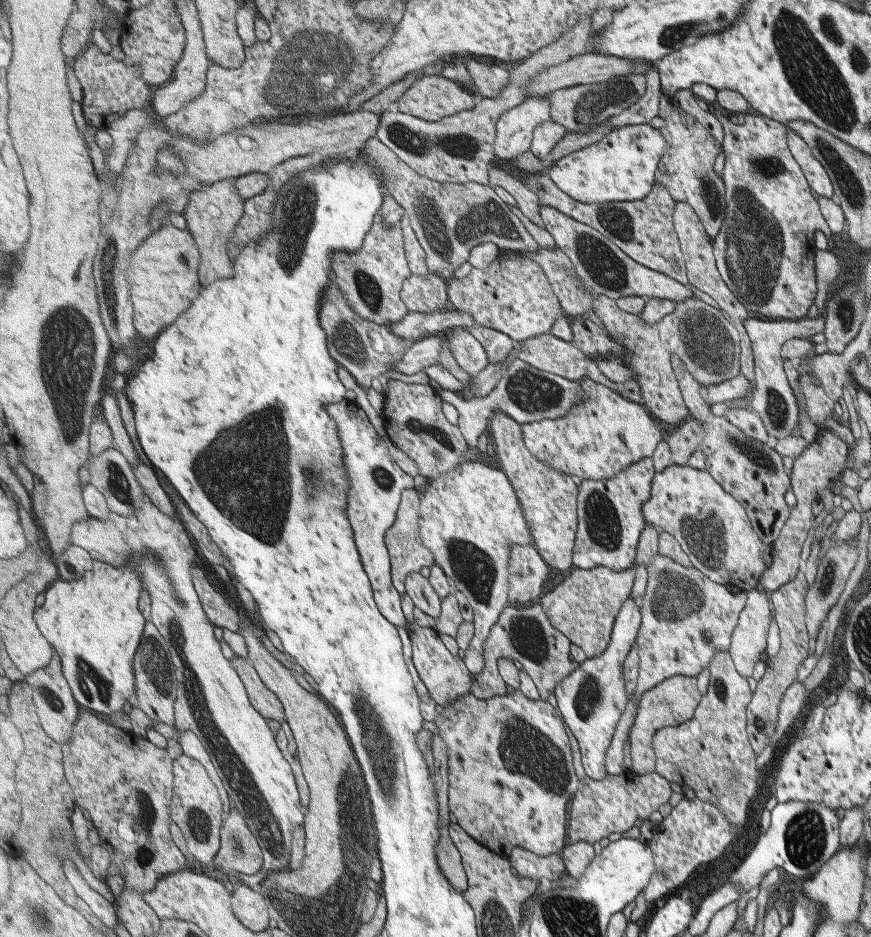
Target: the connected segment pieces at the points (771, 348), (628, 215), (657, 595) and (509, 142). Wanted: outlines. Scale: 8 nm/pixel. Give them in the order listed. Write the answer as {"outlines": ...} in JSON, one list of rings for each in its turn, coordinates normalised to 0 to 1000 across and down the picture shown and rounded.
{"outlines":[[[[945,335],[933,339],[908,342],[876,343],[868,339],[859,339],[853,344],[853,349],[862,365],[866,386],[866,410],[862,418],[860,434],[868,440],[878,456],[882,465],[891,469],[901,467],[909,463],[910,457],[916,454],[916,431],[905,410],[900,395],[899,382],[896,380],[898,367],[907,361],[929,362],[946,351]]],[[[620,185],[618,191],[621,193],[622,201],[618,201],[617,209],[622,220],[637,222],[674,241],[684,243],[736,284],[763,292],[780,303],[791,304],[786,274],[778,259],[778,251],[774,247],[775,215],[762,199],[752,196],[747,200],[746,207],[734,215],[674,218],[652,209],[637,196],[630,186]]],[[[757,591],[747,597],[741,608],[743,608],[743,622],[739,635],[736,637],[736,648],[732,648],[735,669],[729,682],[734,713],[727,743],[731,752],[738,739],[765,724],[775,720],[798,723],[804,715],[811,713],[823,695],[838,695],[839,676],[846,667],[846,658],[856,639],[855,631],[850,629],[847,633],[840,633],[836,625],[815,621],[805,610],[789,608]]],[[[629,102],[603,106],[594,114],[580,118],[571,131],[569,166],[589,170],[610,161],[614,138],[634,127]]]]}

